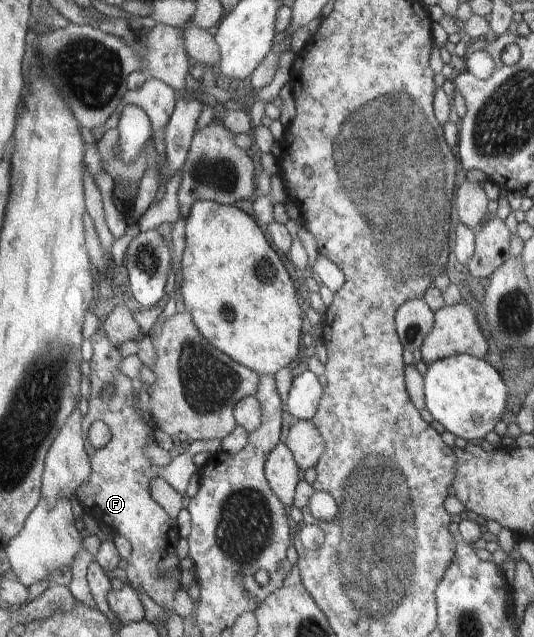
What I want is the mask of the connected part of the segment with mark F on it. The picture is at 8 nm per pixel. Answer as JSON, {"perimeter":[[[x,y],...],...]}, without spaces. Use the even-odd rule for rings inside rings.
{"perimeter":[[[97,330],[90,339],[93,347],[91,365],[89,412],[82,421],[82,433],[86,441],[84,450],[90,461],[91,474],[83,486],[77,488],[77,496],[84,512],[92,516],[99,524],[106,525],[116,534],[124,536],[131,543],[132,554],[127,559],[128,580],[131,586],[139,591],[144,591],[153,602],[161,608],[171,610],[174,608],[175,592],[181,589],[180,560],[177,556],[176,541],[169,538],[169,531],[179,534],[176,520],[173,520],[149,494],[149,484],[153,478],[163,478],[167,484],[171,484],[181,496],[186,495],[189,479],[199,472],[199,468],[193,463],[193,457],[207,451],[211,454],[222,452],[222,443],[216,439],[207,441],[191,441],[187,452],[183,452],[177,458],[173,458],[167,467],[157,467],[151,464],[144,456],[142,450],[148,442],[147,432],[149,426],[145,425],[134,412],[137,404],[133,401],[132,382],[129,378],[118,372],[119,362],[122,356],[118,348],[112,346],[103,333]],[[111,387],[114,392],[107,398],[102,398],[102,390]],[[94,421],[103,421],[111,431],[111,441],[101,449],[95,449],[90,444],[89,430]]]}

